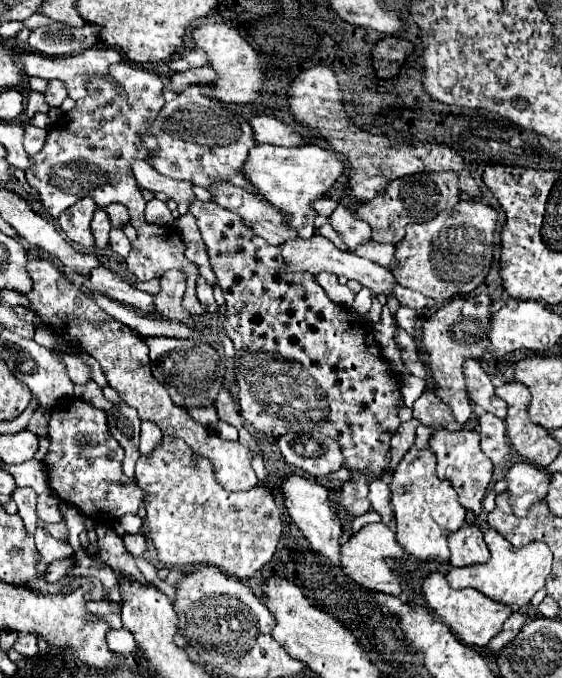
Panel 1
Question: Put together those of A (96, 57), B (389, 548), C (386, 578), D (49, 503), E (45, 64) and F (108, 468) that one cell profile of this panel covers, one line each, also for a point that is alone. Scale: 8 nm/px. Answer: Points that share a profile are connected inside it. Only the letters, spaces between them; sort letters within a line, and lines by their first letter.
A E
B C
D
F

